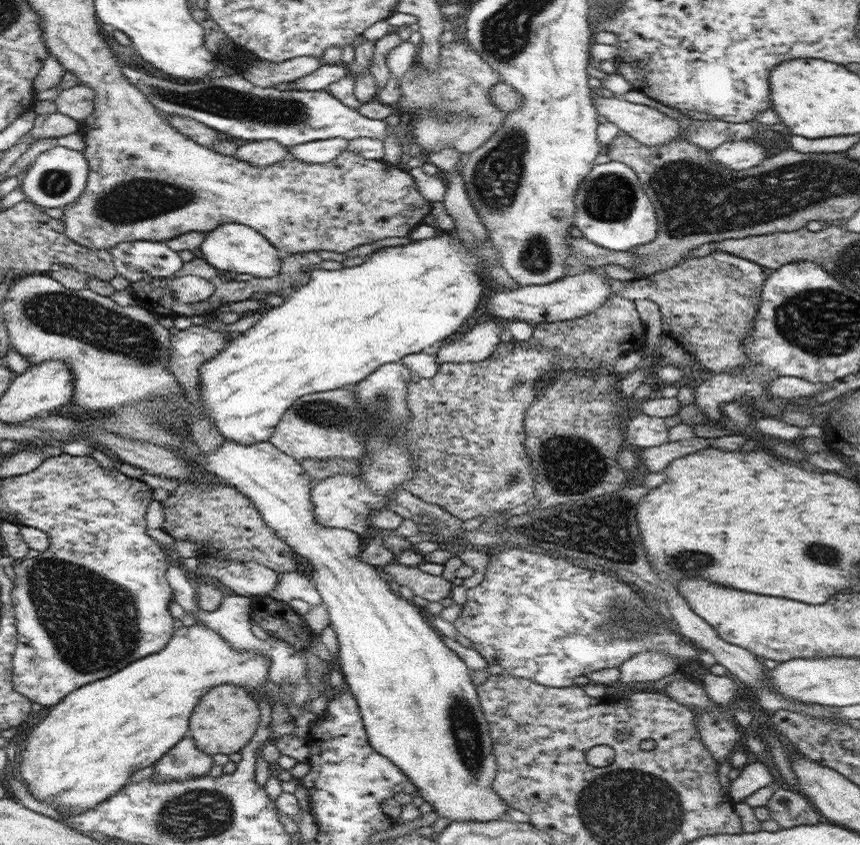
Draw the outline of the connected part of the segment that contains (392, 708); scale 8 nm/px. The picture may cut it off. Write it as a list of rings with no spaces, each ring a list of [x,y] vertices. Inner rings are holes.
[[[193,438],[180,442],[177,451],[180,455],[214,473],[221,483],[244,493],[278,537],[314,567],[312,579],[327,605],[329,624],[334,627],[338,639],[337,666],[344,675],[346,689],[357,700],[370,746],[396,764],[416,786],[424,803],[432,805],[442,818],[490,822],[508,813],[508,804],[494,791],[497,764],[488,721],[482,712],[470,670],[458,653],[443,641],[442,634],[424,620],[419,607],[400,598],[393,585],[380,576],[380,568],[360,560],[361,537],[358,533],[344,528],[325,528],[316,523],[310,488],[313,481],[298,460],[280,452],[269,440],[248,446],[224,440],[216,452],[206,456],[198,450]]]

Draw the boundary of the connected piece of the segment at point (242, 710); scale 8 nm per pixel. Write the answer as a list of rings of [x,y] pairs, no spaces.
[[[220,686],[212,688],[212,692],[204,694],[194,714],[190,716],[190,736],[196,742],[196,748],[214,756],[214,754],[234,754],[250,742],[260,724],[260,707],[248,692],[236,686]]]

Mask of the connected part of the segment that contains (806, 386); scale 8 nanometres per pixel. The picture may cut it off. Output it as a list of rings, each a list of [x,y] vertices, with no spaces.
[[[780,376],[770,382],[768,389],[770,389],[770,394],[774,397],[797,400],[802,397],[811,399],[814,395],[832,387],[833,385],[811,383],[798,377]]]

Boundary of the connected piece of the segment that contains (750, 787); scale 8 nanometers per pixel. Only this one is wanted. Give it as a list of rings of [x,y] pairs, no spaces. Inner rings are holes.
[[[757,760],[740,769],[738,777],[731,781],[729,794],[734,803],[743,802],[756,790],[772,785],[774,780],[775,778],[768,767],[762,763],[762,760]]]

